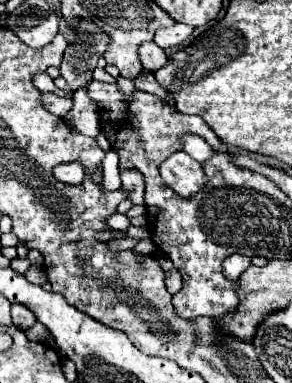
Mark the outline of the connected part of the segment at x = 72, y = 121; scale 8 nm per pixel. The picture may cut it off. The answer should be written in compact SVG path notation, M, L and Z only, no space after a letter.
M84 87L72 95L72 101L74 101L74 107L64 117L66 123L82 135L96 137L100 133L100 123L96 119L96 103L88 99L88 91Z

